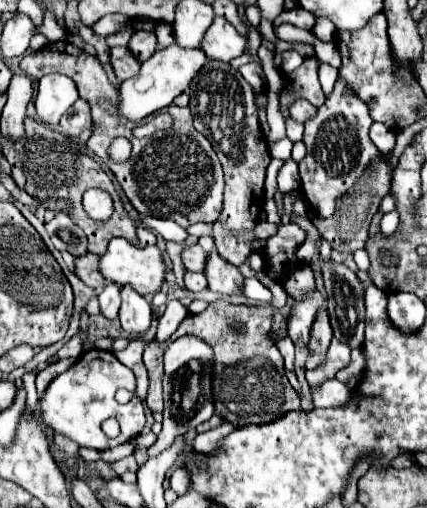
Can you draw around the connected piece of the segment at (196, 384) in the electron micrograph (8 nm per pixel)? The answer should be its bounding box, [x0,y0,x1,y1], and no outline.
[147,337,213,459]

